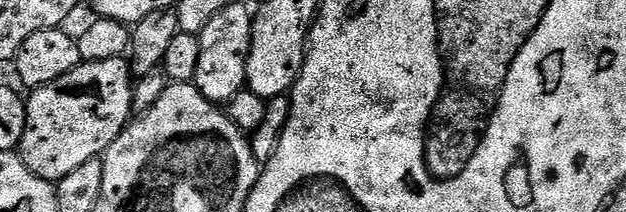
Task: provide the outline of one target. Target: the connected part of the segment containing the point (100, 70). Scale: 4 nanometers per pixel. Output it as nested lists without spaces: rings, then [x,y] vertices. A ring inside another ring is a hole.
[[[123,57],[83,61],[61,79],[48,85],[40,85],[30,96],[26,98],[25,135],[17,152],[22,157],[25,167],[33,171],[33,175],[58,183],[65,179],[65,175],[69,175],[69,171],[77,171],[81,163],[89,163],[89,159],[102,155],[111,146],[113,139],[117,139],[117,135],[121,135],[121,131],[127,128],[133,117],[133,74],[130,64]]]

